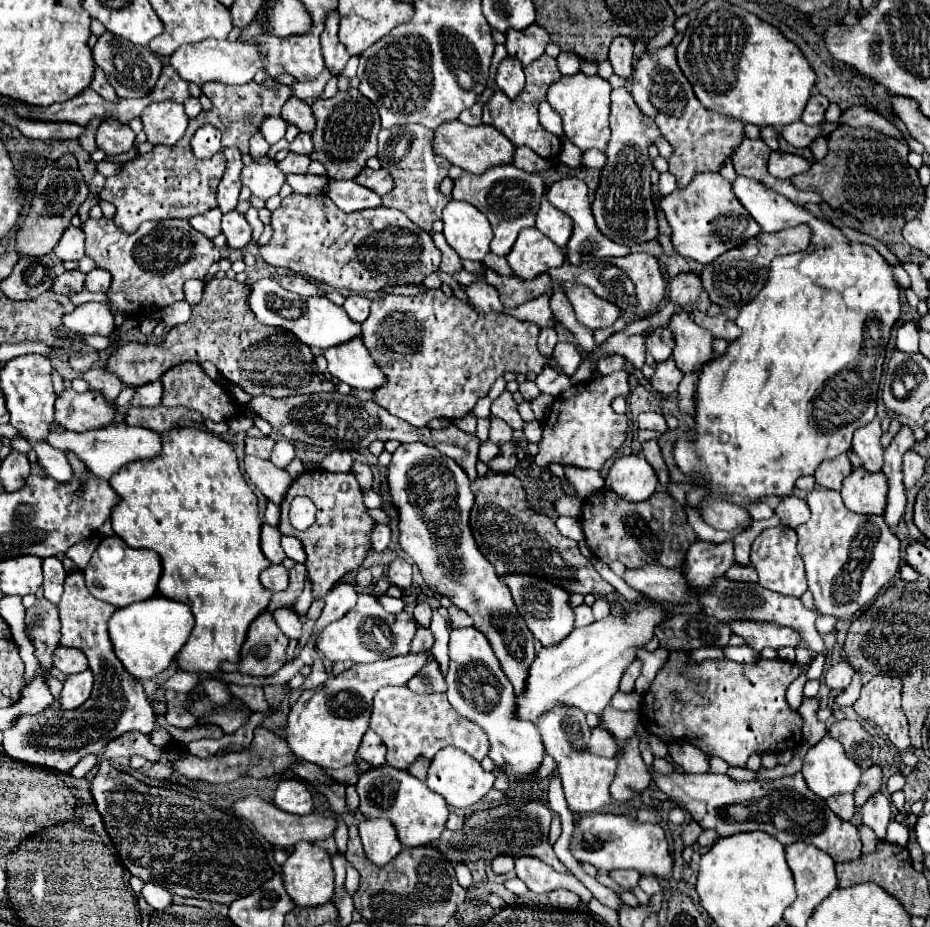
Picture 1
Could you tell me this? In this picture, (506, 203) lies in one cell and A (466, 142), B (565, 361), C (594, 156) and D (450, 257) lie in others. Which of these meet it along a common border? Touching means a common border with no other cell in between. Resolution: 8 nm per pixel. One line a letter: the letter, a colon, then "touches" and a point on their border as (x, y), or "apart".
A: touches (488, 169)
B: apart
C: apart
D: apart

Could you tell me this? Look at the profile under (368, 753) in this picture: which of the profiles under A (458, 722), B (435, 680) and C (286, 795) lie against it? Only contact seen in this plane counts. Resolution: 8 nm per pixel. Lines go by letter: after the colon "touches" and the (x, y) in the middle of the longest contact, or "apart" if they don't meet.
A: touches (382, 742)
B: apart
C: apart

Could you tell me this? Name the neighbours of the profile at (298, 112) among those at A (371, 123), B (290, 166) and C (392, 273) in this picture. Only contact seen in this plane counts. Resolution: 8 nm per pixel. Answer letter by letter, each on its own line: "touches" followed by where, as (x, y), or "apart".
A: touches (314, 117)
B: apart
C: apart

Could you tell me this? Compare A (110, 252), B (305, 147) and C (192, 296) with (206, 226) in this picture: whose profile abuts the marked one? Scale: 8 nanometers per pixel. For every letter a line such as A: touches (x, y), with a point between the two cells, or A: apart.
A: touches (197, 231)
B: apart
C: apart

